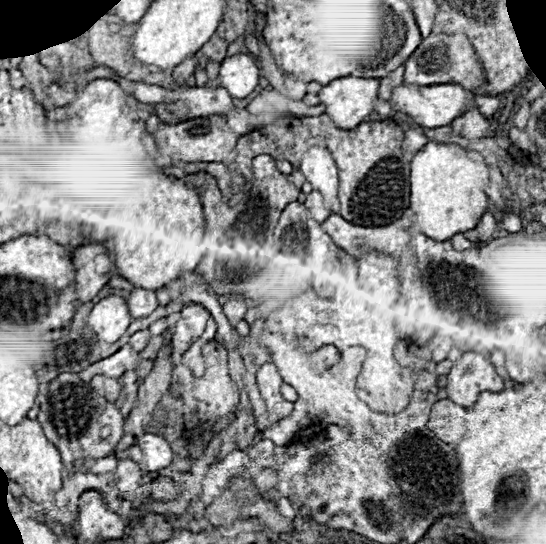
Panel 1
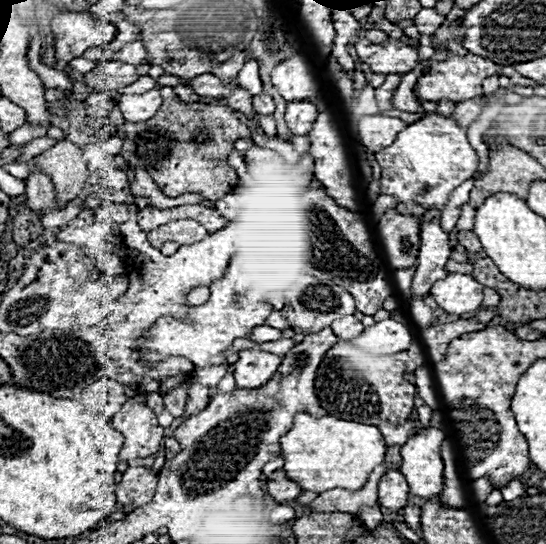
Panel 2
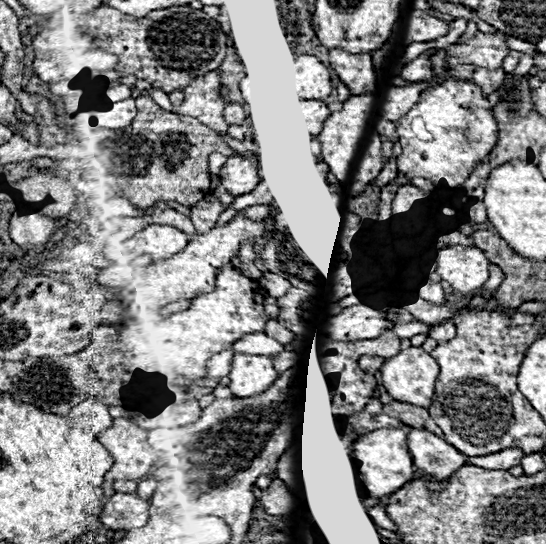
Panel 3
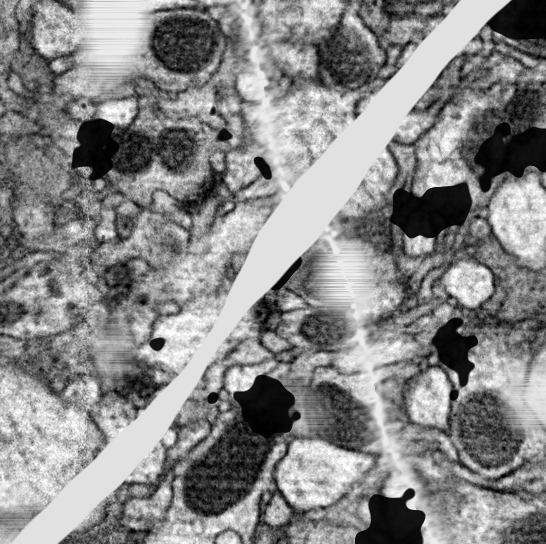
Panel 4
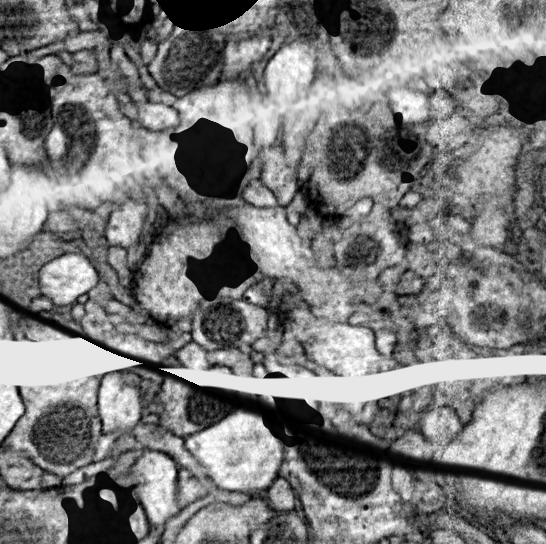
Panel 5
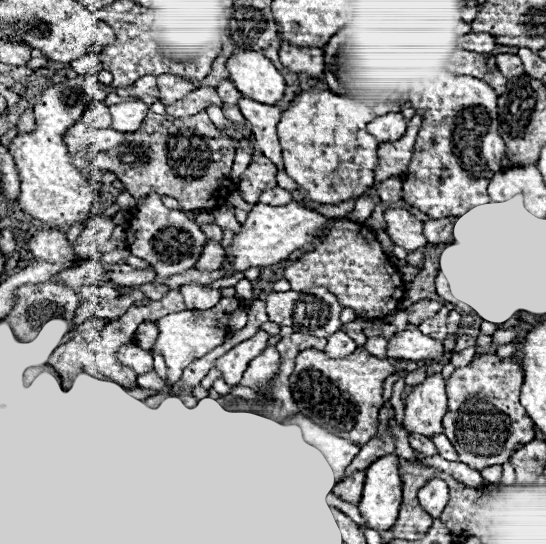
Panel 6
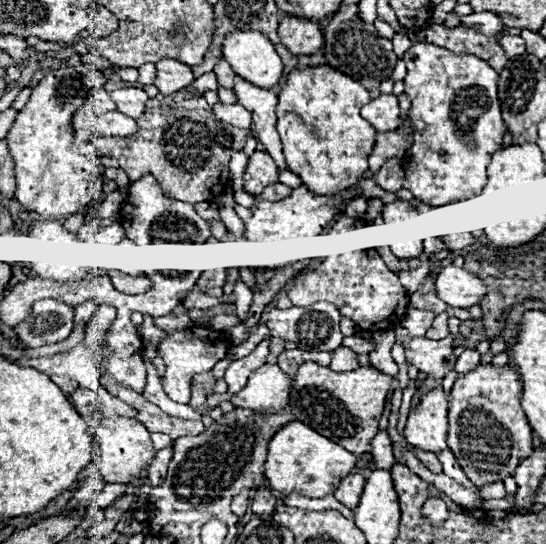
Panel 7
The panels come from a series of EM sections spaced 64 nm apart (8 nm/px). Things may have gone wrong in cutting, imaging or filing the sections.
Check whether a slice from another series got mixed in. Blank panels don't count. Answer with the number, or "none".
none

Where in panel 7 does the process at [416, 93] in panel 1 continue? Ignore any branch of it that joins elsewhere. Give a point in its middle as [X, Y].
[378, 517]

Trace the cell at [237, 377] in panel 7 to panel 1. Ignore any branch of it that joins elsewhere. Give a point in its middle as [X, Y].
[380, 272]

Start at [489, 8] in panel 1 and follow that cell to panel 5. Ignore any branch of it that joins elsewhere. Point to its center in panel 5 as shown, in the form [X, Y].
[24, 530]

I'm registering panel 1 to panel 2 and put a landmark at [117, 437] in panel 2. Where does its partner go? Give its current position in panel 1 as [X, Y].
[482, 398]

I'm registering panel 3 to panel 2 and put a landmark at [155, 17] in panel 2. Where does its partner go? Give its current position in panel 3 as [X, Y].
[129, 27]

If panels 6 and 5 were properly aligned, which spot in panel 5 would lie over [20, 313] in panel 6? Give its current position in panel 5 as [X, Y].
[514, 315]

